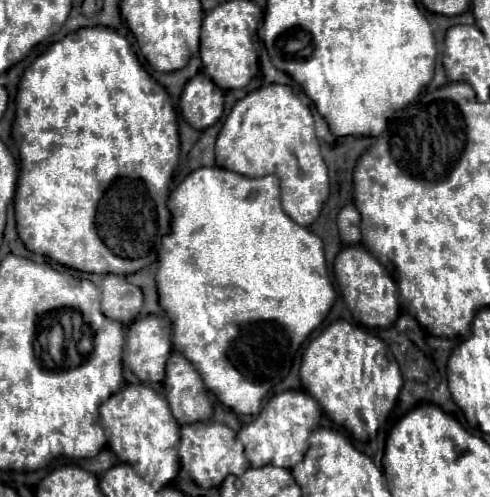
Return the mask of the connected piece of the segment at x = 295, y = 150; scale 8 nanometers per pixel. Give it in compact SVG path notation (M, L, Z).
M268 84L264 88L250 92L248 96L244 96L242 100L234 104L216 140L216 164L220 168L228 168L232 172L240 172L252 178L278 174L281 206L284 212L300 226L310 226L318 218L322 204L328 198L328 170L320 154L320 144L314 132L312 112L306 104L302 104L300 96L290 86Z

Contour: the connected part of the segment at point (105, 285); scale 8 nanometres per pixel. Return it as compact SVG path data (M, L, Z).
M106 274L102 282L102 312L110 320L130 324L142 308L142 290L128 284L124 276Z

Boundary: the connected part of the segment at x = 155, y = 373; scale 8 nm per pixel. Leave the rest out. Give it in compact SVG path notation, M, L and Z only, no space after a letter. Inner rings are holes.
M146 316L126 330L122 362L142 382L162 382L166 360L172 352L172 324L160 316Z

